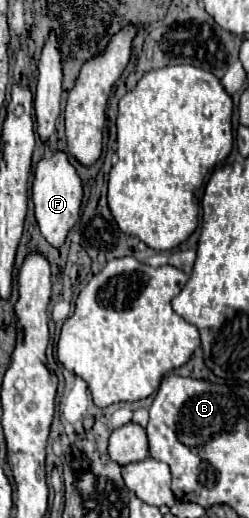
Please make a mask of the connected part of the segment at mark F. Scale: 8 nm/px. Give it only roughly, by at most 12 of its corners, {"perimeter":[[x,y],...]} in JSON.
{"perimeter":[[66,152],[34,170],[40,232],[62,246],[80,218],[82,180]]}

